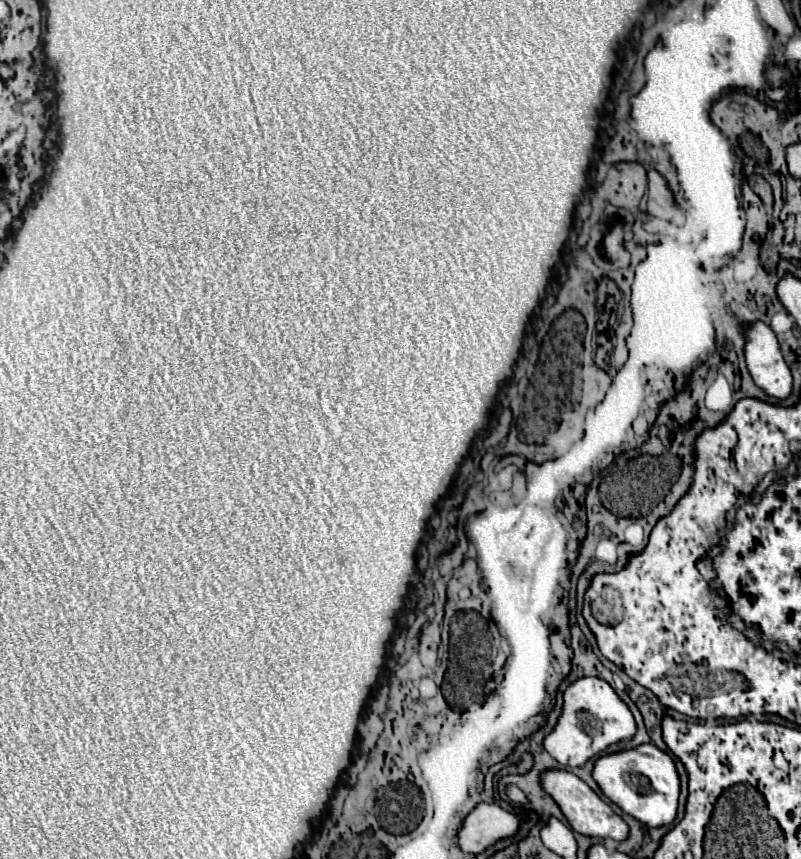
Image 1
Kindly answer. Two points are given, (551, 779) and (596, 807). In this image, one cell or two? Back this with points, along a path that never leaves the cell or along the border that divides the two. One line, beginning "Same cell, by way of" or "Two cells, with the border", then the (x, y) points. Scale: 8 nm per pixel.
Same cell, by way of (574, 789)

